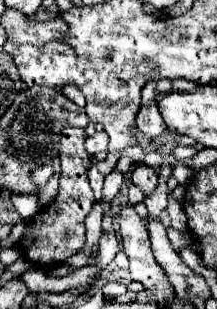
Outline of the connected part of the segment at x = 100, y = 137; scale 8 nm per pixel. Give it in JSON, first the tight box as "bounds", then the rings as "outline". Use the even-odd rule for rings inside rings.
{"bounds":[86,131,108,155],"outline":[[[98,131],[96,135],[92,135],[92,137],[88,137],[88,139],[86,139],[86,149],[88,149],[88,153],[90,153],[90,155],[100,153],[100,151],[106,151],[106,147],[108,147],[106,131]]]}

